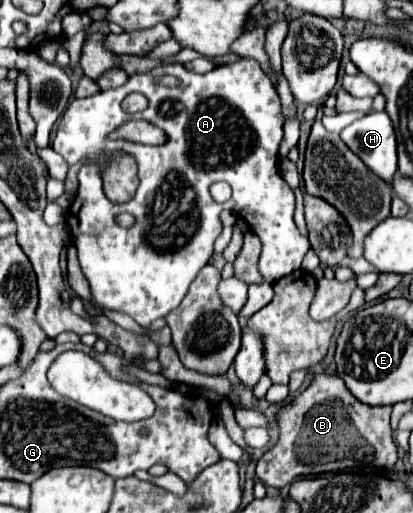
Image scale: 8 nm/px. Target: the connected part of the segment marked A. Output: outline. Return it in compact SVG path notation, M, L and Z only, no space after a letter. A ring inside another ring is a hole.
M234 61L228 65L218 65L216 69L204 75L186 71L182 65L156 67L148 73L132 75L118 89L100 91L86 99L74 99L58 123L56 137L52 143L54 151L58 151L70 165L74 165L80 159L90 157L92 151L120 149L136 157L138 177L140 177L140 187L134 199L128 203L116 205L108 201L102 191L102 177L100 177L102 163L98 159L92 159L88 165L82 165L78 171L80 187L72 203L72 207L80 207L76 213L78 223L70 223L68 227L72 233L72 241L78 249L80 267L90 283L92 303L106 305L104 309L110 309L110 311L126 313L134 321L138 321L138 325L144 325L144 327L160 317L166 317L184 299L190 283L196 279L200 269L212 257L214 241L222 229L222 223L220 223L222 209L232 209L236 215L242 215L250 231L254 231L260 237L262 241L260 273L264 275L266 281L274 283L298 271L306 251L310 249L310 243L296 229L296 223L292 219L294 193L288 187L288 183L282 179L280 169L278 169L278 159L280 159L278 149L282 141L282 125L284 125L284 117L280 111L280 97L258 61ZM166 73L172 73L174 77L178 77L182 81L182 87L178 89L154 87L154 77L160 77ZM134 91L144 93L148 97L148 107L142 113L128 115L122 111L120 103L128 93L134 93ZM132 119L146 119L162 127L168 135L166 143L152 147L152 145L136 145L128 141L108 139L108 133L112 129ZM184 181L188 183L190 197L184 197ZM216 181L232 183L232 199L228 203L216 203L212 197L208 197L208 187ZM120 213L130 213L136 219L134 225L132 227L118 225L116 215Z

